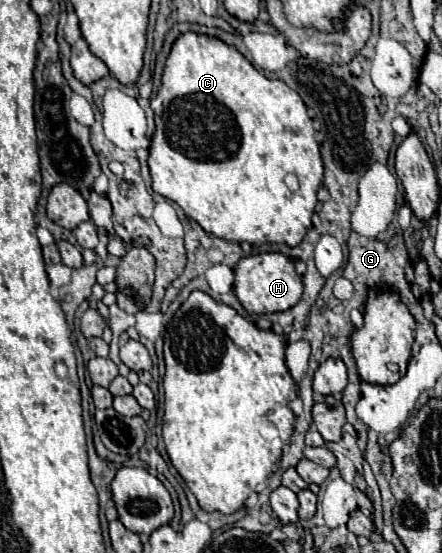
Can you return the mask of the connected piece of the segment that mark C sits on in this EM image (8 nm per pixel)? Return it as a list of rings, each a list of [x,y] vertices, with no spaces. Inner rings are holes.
[[[188,31],[182,37],[178,37],[176,43],[172,45],[172,51],[166,61],[164,75],[162,75],[162,87],[160,87],[156,99],[152,99],[150,107],[156,117],[156,133],[152,137],[150,157],[148,157],[154,193],[178,203],[190,219],[194,219],[206,233],[210,233],[214,237],[230,239],[234,243],[250,243],[250,245],[268,245],[268,243],[286,243],[288,247],[300,245],[300,241],[304,239],[306,231],[312,225],[312,215],[318,205],[316,193],[322,185],[324,167],[322,167],[320,147],[316,143],[316,131],[312,127],[312,119],[308,117],[306,105],[294,89],[290,89],[284,81],[264,77],[234,47],[230,47],[218,39],[210,39],[206,35],[196,35],[196,33]]]

